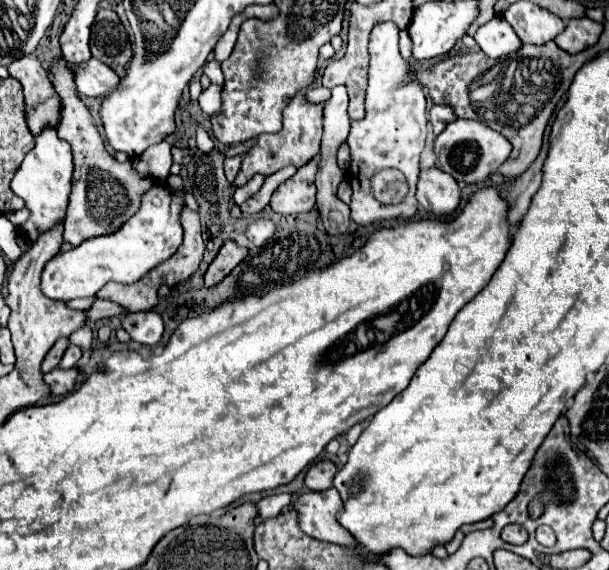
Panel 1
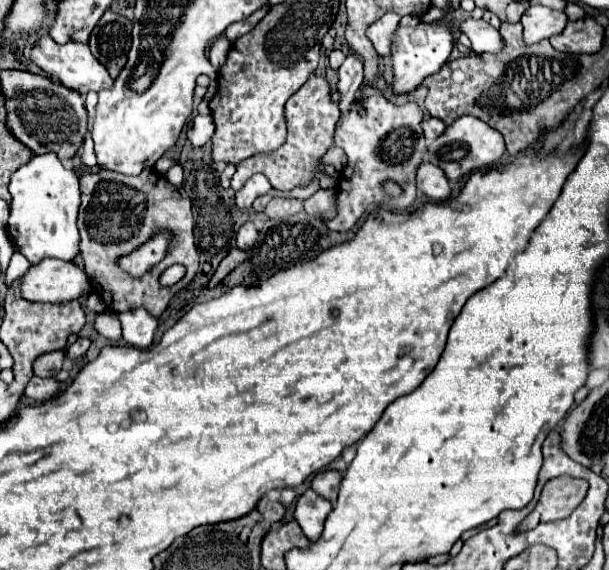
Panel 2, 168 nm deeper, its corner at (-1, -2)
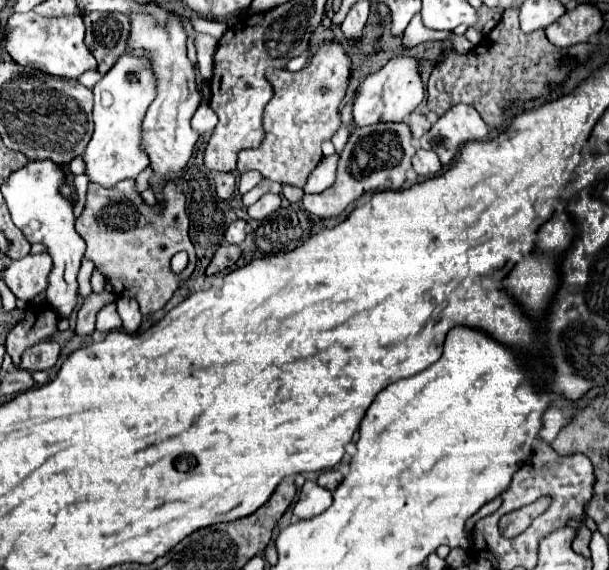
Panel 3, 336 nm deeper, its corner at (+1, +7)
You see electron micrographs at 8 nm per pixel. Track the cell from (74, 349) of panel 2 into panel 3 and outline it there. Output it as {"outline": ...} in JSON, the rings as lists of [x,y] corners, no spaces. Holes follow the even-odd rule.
{"outline":[[[107,283],[105,293],[101,293],[101,295],[93,293],[91,297],[87,297],[85,303],[81,305],[81,309],[77,311],[77,327],[75,327],[77,335],[91,335],[91,333],[95,331],[95,313],[97,313],[105,303],[109,303],[109,301],[113,301],[113,299],[115,299],[115,295],[113,295],[113,289],[111,289],[109,283]]]}

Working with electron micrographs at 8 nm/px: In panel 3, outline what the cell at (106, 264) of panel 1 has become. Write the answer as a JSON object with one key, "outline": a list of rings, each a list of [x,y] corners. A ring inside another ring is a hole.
{"outline":[[[47,251],[37,255],[27,255],[23,259],[11,261],[5,271],[5,283],[21,301],[31,301],[47,289],[47,277],[53,269],[51,255]]]}

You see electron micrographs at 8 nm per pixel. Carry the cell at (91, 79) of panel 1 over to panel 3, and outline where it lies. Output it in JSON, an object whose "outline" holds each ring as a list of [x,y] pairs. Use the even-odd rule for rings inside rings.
{"outline":[[[35,11],[29,13],[13,13],[7,23],[7,53],[15,59],[15,63],[31,69],[45,71],[49,75],[59,75],[67,79],[79,79],[85,71],[95,71],[97,61],[93,53],[83,43],[83,17],[69,15],[69,17],[41,17]]]}

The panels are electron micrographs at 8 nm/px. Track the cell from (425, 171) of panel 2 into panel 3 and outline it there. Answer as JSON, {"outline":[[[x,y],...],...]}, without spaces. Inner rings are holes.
{"outline":[[[419,149],[413,155],[413,169],[417,171],[419,177],[433,177],[433,175],[437,175],[441,171],[441,161],[433,151]]]}

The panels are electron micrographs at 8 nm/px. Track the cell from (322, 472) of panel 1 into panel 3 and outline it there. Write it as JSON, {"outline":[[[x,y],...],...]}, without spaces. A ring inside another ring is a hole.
{"outline":[[[323,471],[323,473],[319,475],[317,483],[319,483],[321,487],[329,489],[329,491],[335,491],[337,485],[341,483],[341,479],[343,479],[343,475],[341,475],[339,471]]]}

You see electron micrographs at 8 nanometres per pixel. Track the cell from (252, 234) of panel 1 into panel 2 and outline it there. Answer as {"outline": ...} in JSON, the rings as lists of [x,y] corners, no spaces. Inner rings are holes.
{"outline":[[[245,222],[239,232],[237,232],[237,248],[239,250],[249,250],[257,240],[257,230],[251,222]]]}

